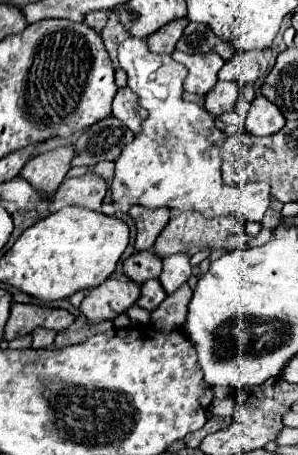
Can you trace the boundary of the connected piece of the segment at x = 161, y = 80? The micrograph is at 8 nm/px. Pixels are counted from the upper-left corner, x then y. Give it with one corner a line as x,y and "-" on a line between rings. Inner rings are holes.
127,37
127,39
119,45
119,67
123,67
123,69
127,71
127,77
129,77
129,83
127,83
127,85
137,93
141,107
145,107
149,115
147,115
147,119
141,123
141,129
135,133
135,139
123,147
119,159
115,161
115,179
113,179
113,183
111,183
111,199
113,199
113,205
115,205
117,213
127,213
133,205
141,205
141,207
145,207
145,209
167,207
167,209
171,209
171,211
175,211
175,213
197,211
197,213
201,213
205,219
215,219
215,217
221,217
221,215
235,215
235,217
239,217
239,219
245,221
245,223
249,223
249,221
261,223
261,221
263,221
263,215
265,215
265,211
269,209
269,203
271,203
271,187
269,187
269,183
251,183
251,185
235,185
235,187
223,183
223,179
221,179
221,147
223,147
227,135
215,127
215,119
213,119
211,115
207,115
203,107
199,107
197,103
185,103
185,101
181,99
181,95
183,95
183,81
185,81
185,77
187,77
187,69
185,69
181,63
177,63
175,59
171,59
171,55
151,53
151,51
147,49
147,41
145,41
145,39
137,39
137,37

